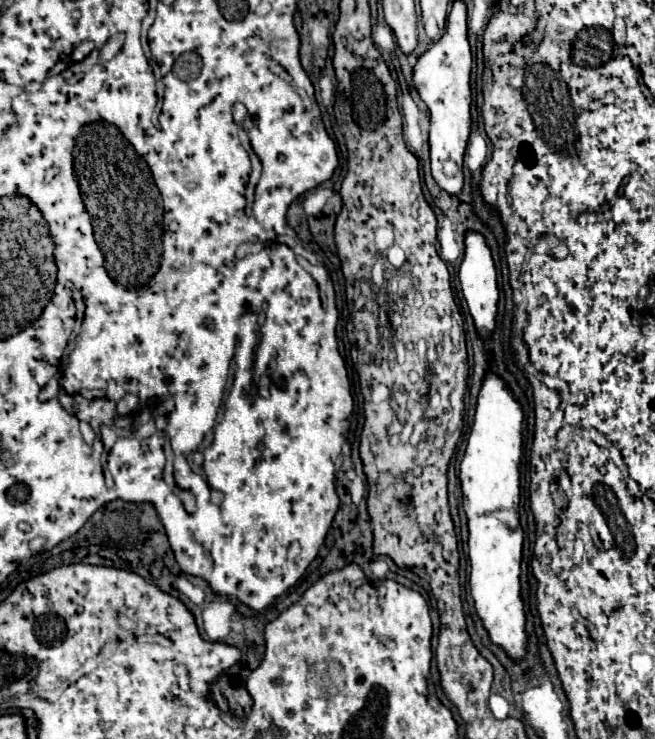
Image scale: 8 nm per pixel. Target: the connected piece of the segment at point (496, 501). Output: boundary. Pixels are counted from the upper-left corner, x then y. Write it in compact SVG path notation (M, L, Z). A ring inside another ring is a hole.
M488 373L478 393L478 405L474 415L474 427L466 445L464 459L460 463L460 485L464 493L464 511L468 515L470 529L470 593L476 603L476 611L490 633L490 639L498 643L510 657L522 659L526 653L524 633L524 603L520 597L520 561L522 561L522 529L510 529L500 521L500 509L520 503L520 457L522 457L522 407L508 391L506 383L496 375Z

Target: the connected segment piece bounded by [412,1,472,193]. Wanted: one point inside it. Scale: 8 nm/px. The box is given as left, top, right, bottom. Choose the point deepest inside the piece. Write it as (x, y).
(441, 76)

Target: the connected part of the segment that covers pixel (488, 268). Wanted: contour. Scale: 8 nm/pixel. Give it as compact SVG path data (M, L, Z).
M468 233L466 235L466 253L464 253L464 261L460 265L460 285L462 285L462 293L464 299L468 303L468 309L474 317L474 323L486 329L494 329L494 317L496 317L496 303L498 303L498 283L496 283L496 269L494 269L494 261L490 255L490 249L486 245L486 239L480 233Z

